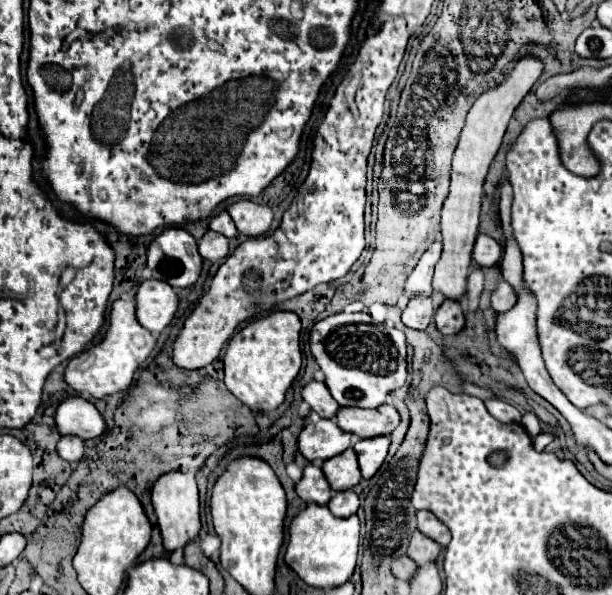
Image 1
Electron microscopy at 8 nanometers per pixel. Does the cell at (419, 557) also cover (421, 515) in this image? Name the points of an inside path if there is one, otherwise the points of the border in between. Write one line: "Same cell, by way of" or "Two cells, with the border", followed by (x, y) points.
Two cells, with the border (417, 529), (422, 534), (428, 536), (428, 538), (434, 540), (434, 542), (440, 544), (440, 546), (442, 546), (443, 549)

